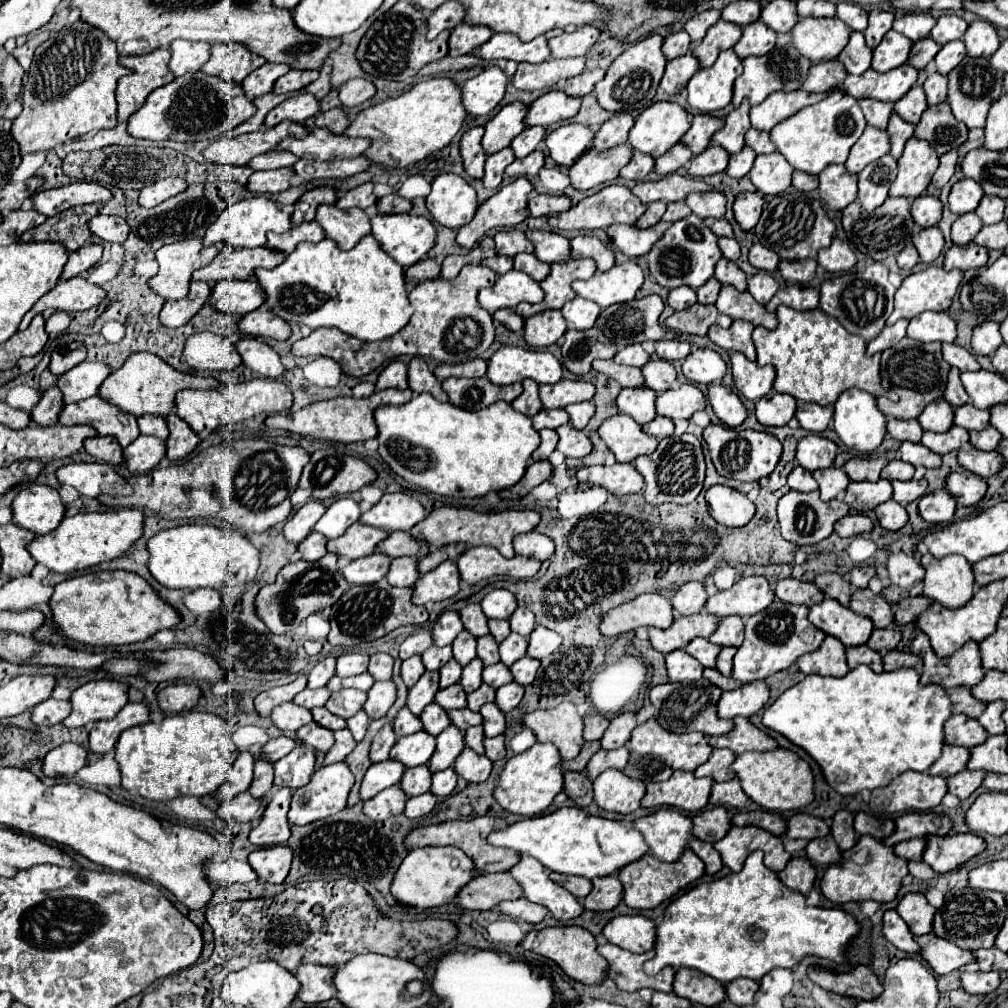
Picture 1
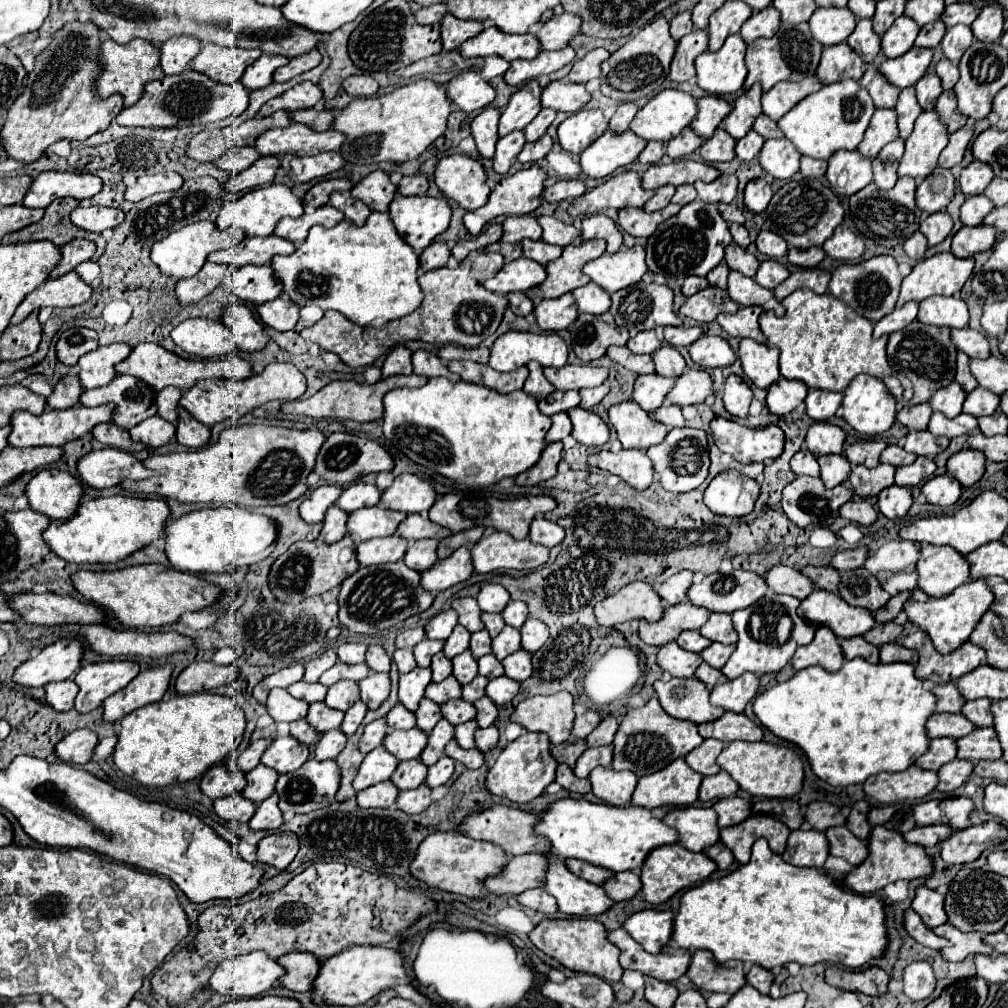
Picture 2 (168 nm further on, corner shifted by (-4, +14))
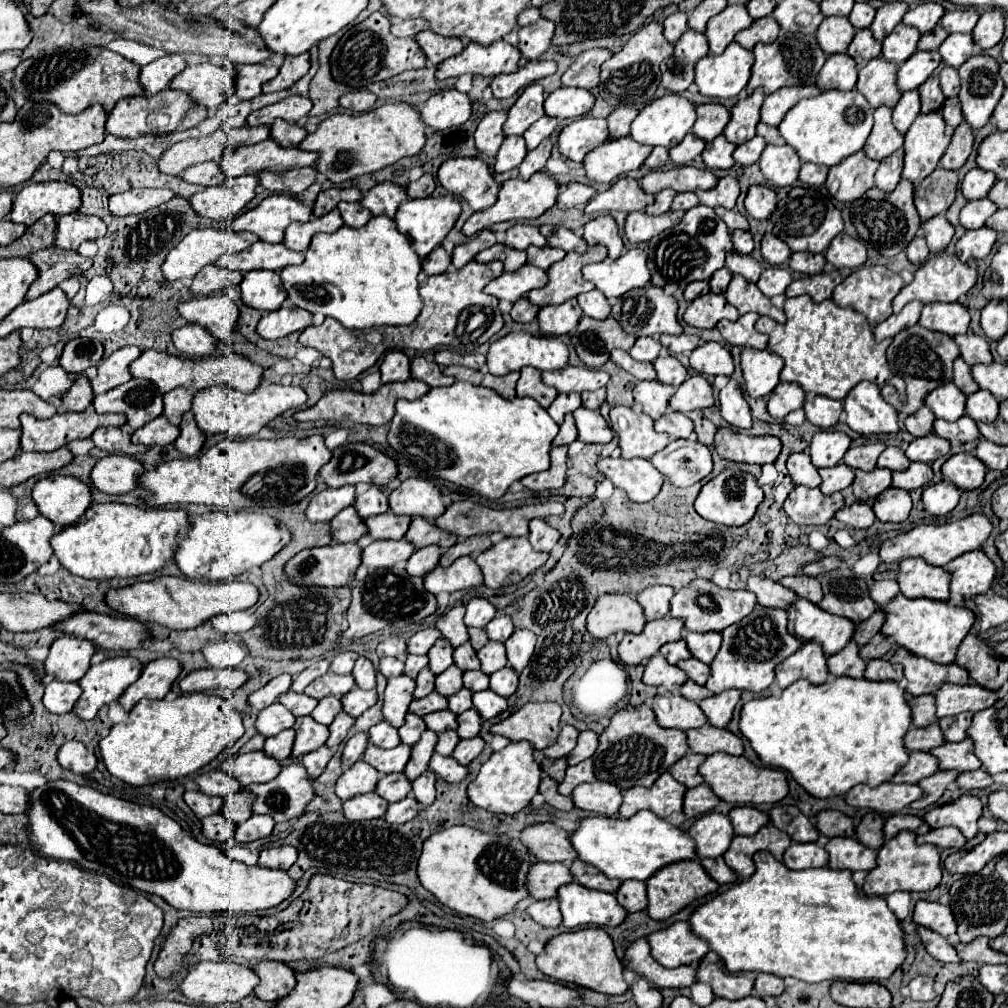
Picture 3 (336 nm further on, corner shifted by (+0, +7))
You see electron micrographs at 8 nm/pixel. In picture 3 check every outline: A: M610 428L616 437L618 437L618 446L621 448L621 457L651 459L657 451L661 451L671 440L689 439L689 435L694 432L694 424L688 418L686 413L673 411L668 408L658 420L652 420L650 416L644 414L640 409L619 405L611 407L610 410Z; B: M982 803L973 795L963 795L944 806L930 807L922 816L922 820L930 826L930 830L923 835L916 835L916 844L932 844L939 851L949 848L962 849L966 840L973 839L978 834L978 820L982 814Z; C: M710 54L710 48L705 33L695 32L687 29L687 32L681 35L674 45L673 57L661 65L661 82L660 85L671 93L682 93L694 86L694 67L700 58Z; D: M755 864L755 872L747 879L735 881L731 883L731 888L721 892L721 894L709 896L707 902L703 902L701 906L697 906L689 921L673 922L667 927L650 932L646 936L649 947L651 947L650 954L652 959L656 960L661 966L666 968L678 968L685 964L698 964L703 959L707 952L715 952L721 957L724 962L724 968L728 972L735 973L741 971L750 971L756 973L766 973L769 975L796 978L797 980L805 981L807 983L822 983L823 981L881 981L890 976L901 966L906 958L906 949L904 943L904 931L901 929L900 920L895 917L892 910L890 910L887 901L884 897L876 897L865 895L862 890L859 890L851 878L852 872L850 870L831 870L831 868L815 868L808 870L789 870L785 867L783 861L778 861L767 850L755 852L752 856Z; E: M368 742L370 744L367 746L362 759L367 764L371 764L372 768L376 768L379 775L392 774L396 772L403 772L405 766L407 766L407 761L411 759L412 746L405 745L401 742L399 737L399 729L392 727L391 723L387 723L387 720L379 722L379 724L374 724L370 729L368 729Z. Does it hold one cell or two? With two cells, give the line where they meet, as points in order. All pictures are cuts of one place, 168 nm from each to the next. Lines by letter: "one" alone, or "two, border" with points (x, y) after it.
A: two, border (654, 421), (653, 428), (664, 432), (671, 439)
B: two, border (930, 829), (954, 825), (966, 839)
C: one
D: two, border (688, 922), (690, 931), (702, 939), (710, 950)
E: two, border (401, 743), (390, 748), (376, 746), (373, 743), (370, 744)

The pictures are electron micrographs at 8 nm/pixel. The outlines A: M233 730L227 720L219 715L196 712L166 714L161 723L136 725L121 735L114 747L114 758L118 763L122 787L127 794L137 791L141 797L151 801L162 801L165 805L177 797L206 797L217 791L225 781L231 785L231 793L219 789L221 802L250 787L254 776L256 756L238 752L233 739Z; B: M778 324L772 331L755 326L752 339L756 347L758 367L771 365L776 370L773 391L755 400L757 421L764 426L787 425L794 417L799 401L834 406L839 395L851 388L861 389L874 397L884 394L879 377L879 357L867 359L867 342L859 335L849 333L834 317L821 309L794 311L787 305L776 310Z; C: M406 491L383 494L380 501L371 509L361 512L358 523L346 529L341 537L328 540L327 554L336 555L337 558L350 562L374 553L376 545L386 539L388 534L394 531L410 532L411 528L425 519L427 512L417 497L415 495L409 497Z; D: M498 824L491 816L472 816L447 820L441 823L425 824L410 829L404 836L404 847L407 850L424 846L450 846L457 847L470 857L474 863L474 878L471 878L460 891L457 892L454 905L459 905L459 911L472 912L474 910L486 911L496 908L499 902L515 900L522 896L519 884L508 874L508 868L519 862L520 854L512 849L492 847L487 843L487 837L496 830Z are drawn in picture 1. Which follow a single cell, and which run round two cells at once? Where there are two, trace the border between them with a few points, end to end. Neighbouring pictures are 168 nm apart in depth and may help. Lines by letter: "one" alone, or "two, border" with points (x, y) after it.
A: two, border (239, 752), (228, 772), (228, 780)
B: two, border (773, 391), (790, 394), (798, 401)
C: two, border (358, 523), (382, 528), (387, 534)
D: two, border (507, 872), (490, 872), (474, 876)

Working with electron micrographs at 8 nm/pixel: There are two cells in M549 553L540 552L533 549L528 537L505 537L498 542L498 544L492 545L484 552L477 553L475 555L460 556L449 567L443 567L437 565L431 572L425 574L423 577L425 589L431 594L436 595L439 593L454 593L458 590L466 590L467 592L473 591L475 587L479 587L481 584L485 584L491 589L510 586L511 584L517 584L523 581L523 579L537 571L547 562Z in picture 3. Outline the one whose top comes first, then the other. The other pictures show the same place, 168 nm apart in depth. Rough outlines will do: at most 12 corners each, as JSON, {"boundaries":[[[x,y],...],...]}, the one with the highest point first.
{"boundaries":[[[505,537],[475,554],[483,584],[510,586],[537,571],[549,553],[528,537]],[[475,555],[449,567],[437,565],[423,577],[433,595],[471,592],[483,584]]]}

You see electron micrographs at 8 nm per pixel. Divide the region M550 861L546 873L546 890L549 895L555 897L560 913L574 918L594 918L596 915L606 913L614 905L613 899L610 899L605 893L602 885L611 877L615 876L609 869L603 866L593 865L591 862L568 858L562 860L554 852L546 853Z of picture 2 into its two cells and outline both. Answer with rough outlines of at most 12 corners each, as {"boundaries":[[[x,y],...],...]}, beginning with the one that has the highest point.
{"boundaries":[[[554,852],[545,888],[560,913],[594,918],[613,907],[602,886],[576,877]],[[568,858],[564,863],[576,877],[602,886],[615,876],[591,862]]]}

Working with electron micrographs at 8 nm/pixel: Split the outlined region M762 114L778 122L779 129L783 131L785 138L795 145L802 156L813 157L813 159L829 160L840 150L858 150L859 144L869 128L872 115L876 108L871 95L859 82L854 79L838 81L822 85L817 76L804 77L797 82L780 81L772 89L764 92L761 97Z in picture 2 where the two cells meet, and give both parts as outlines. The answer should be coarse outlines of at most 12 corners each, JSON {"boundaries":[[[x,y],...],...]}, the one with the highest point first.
{"boundaries":[[[817,76],[780,81],[761,97],[775,122],[822,88]],[[854,79],[823,85],[778,125],[802,156],[858,150],[876,108]]]}

